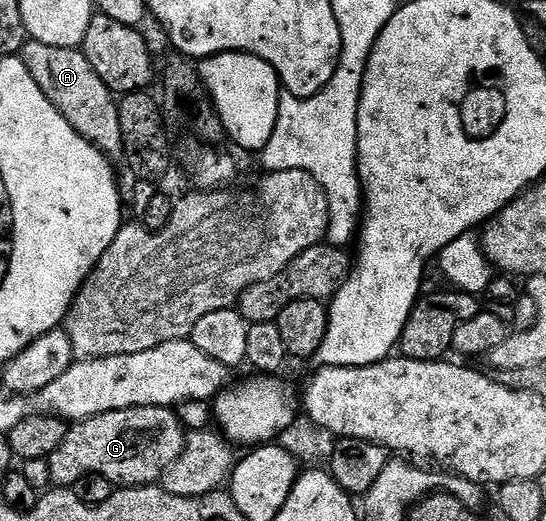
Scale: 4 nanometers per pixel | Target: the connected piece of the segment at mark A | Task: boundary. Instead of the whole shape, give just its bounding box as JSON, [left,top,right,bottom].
[21,41,122,157]

